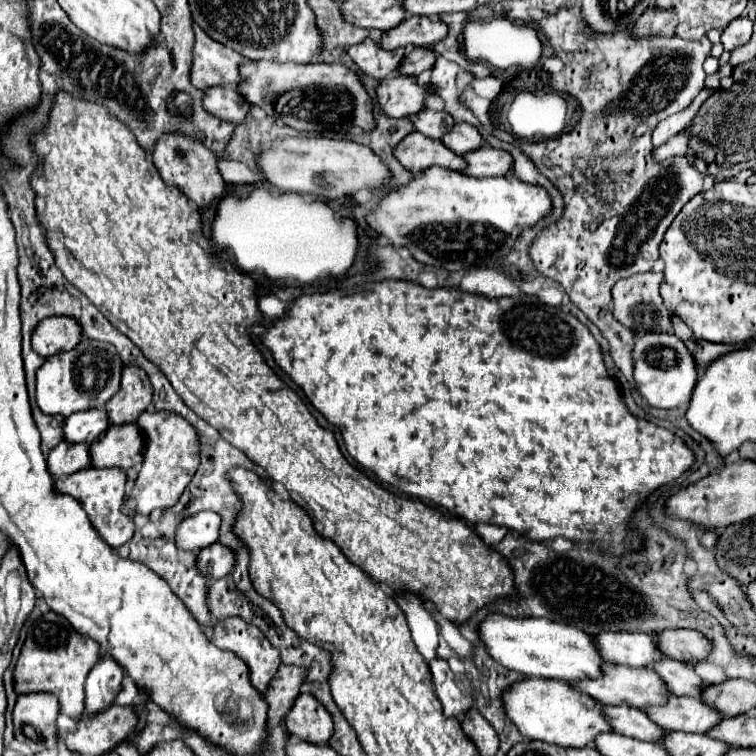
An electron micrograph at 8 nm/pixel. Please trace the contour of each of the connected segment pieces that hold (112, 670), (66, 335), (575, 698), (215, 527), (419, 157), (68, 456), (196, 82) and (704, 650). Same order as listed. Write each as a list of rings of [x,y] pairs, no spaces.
[[[102,657],[86,679],[86,711],[100,713],[110,707],[122,685],[122,667],[112,657]]]
[[[58,315],[40,321],[40,325],[32,333],[32,347],[42,357],[50,357],[74,349],[80,339],[82,331],[78,329],[78,321],[70,321],[70,317]]]
[[[526,677],[514,683],[504,695],[504,707],[518,731],[530,739],[540,739],[560,747],[578,747],[584,749],[594,745],[598,733],[612,733],[610,723],[602,713],[602,705],[592,697],[586,697],[580,689],[574,689],[572,683],[556,679],[534,679]]]
[[[202,511],[192,517],[186,517],[176,531],[176,545],[184,551],[200,551],[206,545],[218,541],[220,535],[220,517],[218,513]]]
[[[414,131],[404,141],[400,141],[394,149],[394,155],[408,171],[416,175],[422,173],[422,169],[428,169],[430,165],[442,165],[454,171],[466,169],[466,161],[460,155],[450,153],[450,149],[446,149],[440,139],[430,139],[420,131]]]
[[[62,441],[48,455],[48,471],[54,479],[62,475],[72,475],[86,467],[90,467],[90,449],[86,443],[70,445],[68,441]]]
[[[194,25],[196,47],[194,47],[194,65],[190,71],[192,85],[206,91],[214,85],[234,85],[242,83],[238,65],[248,59],[236,53],[234,49],[210,39],[198,25]]]
[[[688,629],[666,631],[662,633],[662,637],[656,639],[656,643],[666,657],[688,665],[696,665],[708,659],[714,651],[714,645],[708,637],[704,637],[700,631],[688,631]]]

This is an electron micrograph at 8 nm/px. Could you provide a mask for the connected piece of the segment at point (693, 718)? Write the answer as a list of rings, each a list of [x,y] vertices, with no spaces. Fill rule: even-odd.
[[[672,695],[664,707],[650,709],[646,713],[652,717],[652,721],[658,721],[658,725],[666,731],[684,731],[684,733],[700,733],[700,735],[706,735],[710,729],[714,729],[714,725],[718,725],[718,721],[724,719],[722,713],[698,701],[698,697],[676,697],[676,695]]]

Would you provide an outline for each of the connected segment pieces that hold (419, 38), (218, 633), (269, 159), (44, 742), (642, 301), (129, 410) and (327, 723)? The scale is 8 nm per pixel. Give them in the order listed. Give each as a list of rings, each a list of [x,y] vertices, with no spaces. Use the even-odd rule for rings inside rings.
[[[406,17],[398,27],[386,31],[380,37],[380,45],[384,49],[398,49],[398,47],[422,47],[434,45],[448,35],[450,25],[440,19],[430,17]]]
[[[230,617],[224,621],[216,621],[210,639],[220,649],[228,649],[228,651],[236,653],[250,667],[250,679],[256,689],[260,689],[264,693],[270,687],[270,681],[280,667],[280,657],[278,657],[278,651],[268,643],[268,639],[262,635],[262,631],[258,627],[254,627],[252,623],[246,623],[240,617]]]
[[[296,137],[278,139],[270,149],[262,151],[258,165],[264,177],[282,191],[294,193],[314,193],[326,199],[348,197],[362,189],[382,189],[392,177],[390,169],[382,159],[366,145],[348,139],[328,139],[328,137]]]
[[[30,693],[30,695],[18,695],[16,707],[14,707],[14,737],[16,741],[30,747],[32,753],[40,753],[44,749],[52,749],[58,743],[58,729],[56,729],[56,717],[58,717],[58,697],[52,693]]]
[[[638,273],[626,279],[620,279],[612,289],[612,303],[614,303],[614,317],[628,329],[634,329],[638,333],[668,333],[672,331],[670,311],[664,307],[662,297],[658,293],[658,287],[662,283],[662,273]]]
[[[124,367],[120,391],[106,403],[106,413],[114,425],[134,423],[142,411],[150,407],[152,385],[138,367]]]
[[[302,693],[290,713],[286,715],[286,729],[290,735],[296,735],[308,743],[328,743],[334,735],[334,721],[330,721],[330,713],[314,701],[312,693]]]

